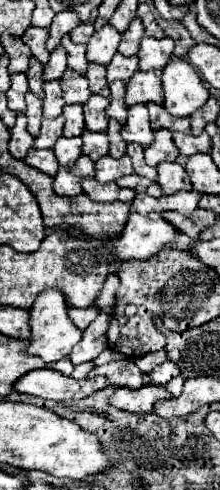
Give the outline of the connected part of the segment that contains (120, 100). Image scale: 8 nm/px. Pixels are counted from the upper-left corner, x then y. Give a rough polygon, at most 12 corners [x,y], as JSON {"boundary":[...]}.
{"boundary":[[110,83],[108,117],[126,123],[124,83]]}

